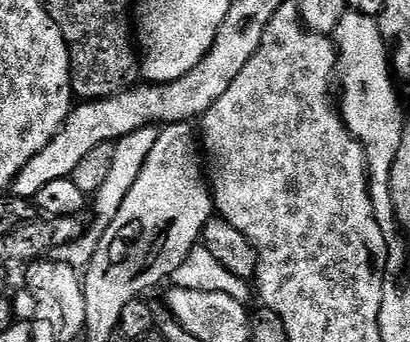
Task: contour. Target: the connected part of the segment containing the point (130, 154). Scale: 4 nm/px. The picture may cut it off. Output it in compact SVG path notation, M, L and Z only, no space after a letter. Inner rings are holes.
M144 129L142 131L136 131L132 135L126 135L120 141L115 143L115 154L113 165L110 166L109 177L103 182L102 187L96 193L94 193L92 200L94 200L94 218L85 229L82 236L75 239L74 242L65 244L64 246L55 247L54 250L49 252L49 261L62 263L68 267L72 267L77 270L84 270L88 267L94 254L96 254L96 249L100 245L102 236L106 234L107 230L110 229L110 225L114 222L114 219L118 215L120 207L122 207L122 202L126 198L126 194L130 192L150 150L155 143L156 136L151 129Z

